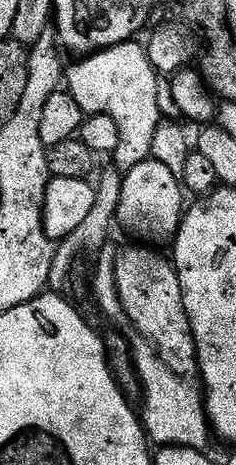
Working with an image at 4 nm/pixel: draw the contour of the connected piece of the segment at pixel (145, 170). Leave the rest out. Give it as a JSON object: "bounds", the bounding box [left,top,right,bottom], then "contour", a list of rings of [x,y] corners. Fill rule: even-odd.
{"bounds":[116,158,186,245],"contour":[[[152,158],[138,163],[137,167],[123,174],[119,205],[116,211],[118,225],[128,231],[137,242],[148,245],[173,242],[183,221],[186,207],[184,189],[178,177],[167,166]]]}

